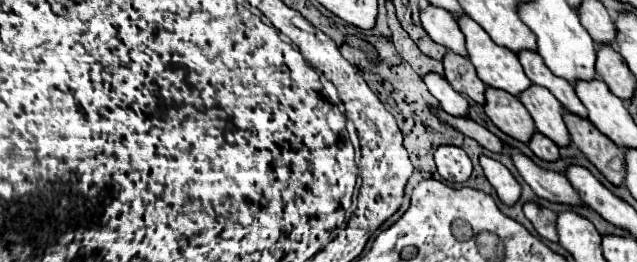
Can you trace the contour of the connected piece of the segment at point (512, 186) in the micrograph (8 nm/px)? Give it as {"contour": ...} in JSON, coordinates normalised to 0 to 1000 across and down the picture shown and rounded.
{"contour":[[[754,595],[754,626],[760,641],[760,664],[763,664],[766,695],[776,710],[785,771],[794,779],[794,786],[810,779],[816,763],[819,710],[801,664],[801,649],[788,618],[782,618],[782,611],[769,603],[769,595]]]}

